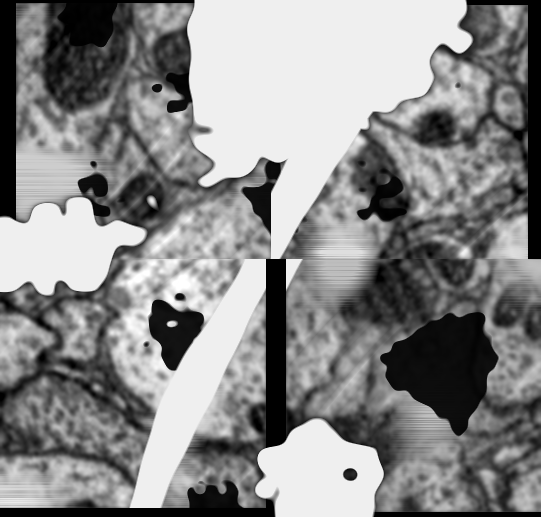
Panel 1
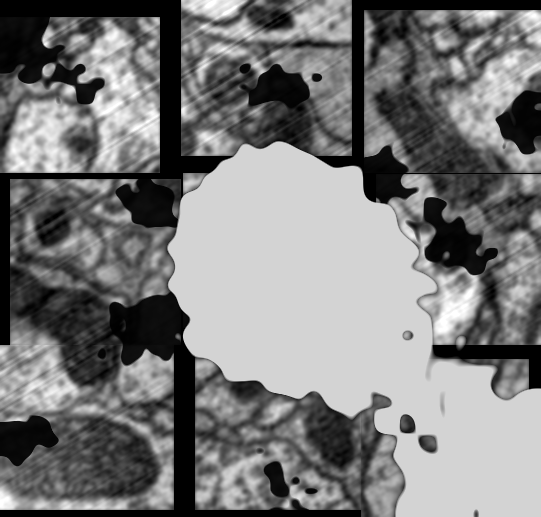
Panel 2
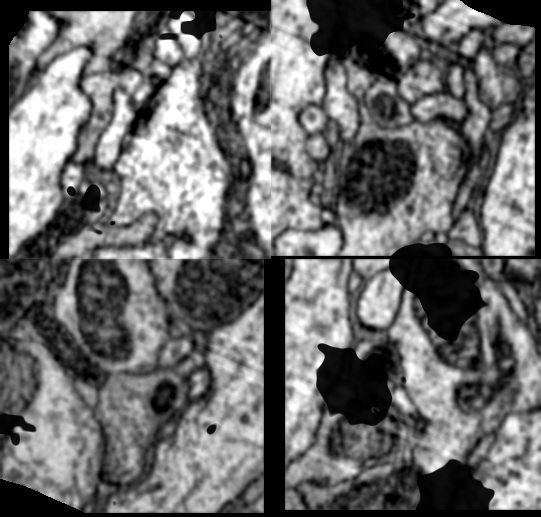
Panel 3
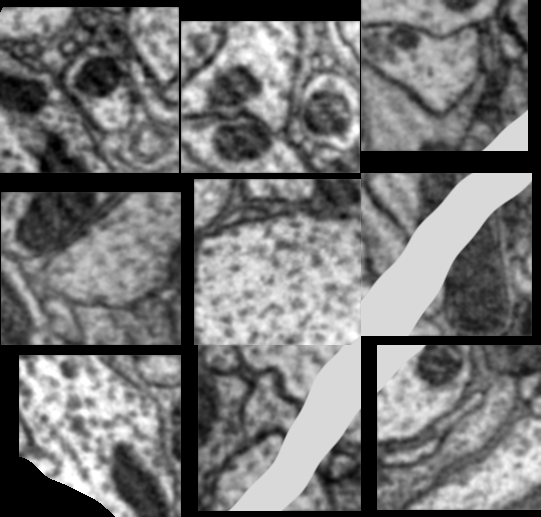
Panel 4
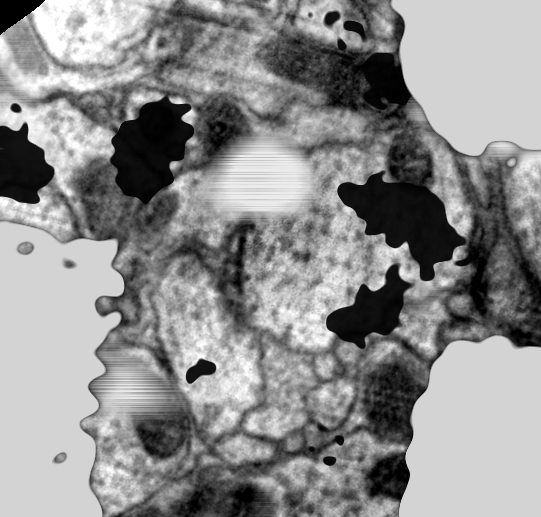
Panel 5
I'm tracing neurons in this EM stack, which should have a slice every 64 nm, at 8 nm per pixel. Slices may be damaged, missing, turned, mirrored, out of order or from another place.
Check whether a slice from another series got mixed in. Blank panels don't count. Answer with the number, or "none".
3

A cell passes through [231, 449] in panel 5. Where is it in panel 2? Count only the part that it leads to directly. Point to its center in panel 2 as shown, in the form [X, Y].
[163, 417]

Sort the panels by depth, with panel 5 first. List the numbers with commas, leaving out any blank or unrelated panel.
5, 4, 2, 1

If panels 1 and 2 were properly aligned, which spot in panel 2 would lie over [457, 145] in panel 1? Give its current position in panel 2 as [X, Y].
[94, 118]

